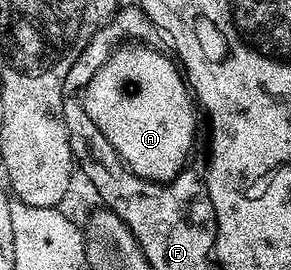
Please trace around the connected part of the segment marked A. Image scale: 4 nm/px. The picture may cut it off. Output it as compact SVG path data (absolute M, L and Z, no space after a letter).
M129 41L117 47L105 59L98 73L90 77L90 85L86 85L82 92L82 102L90 121L98 125L102 137L106 137L110 145L114 145L120 160L134 174L149 179L152 183L168 183L185 170L187 163L184 162L196 139L197 108L181 68L171 58L168 60L162 52L155 51L152 47L143 47L142 44L140 41Z

